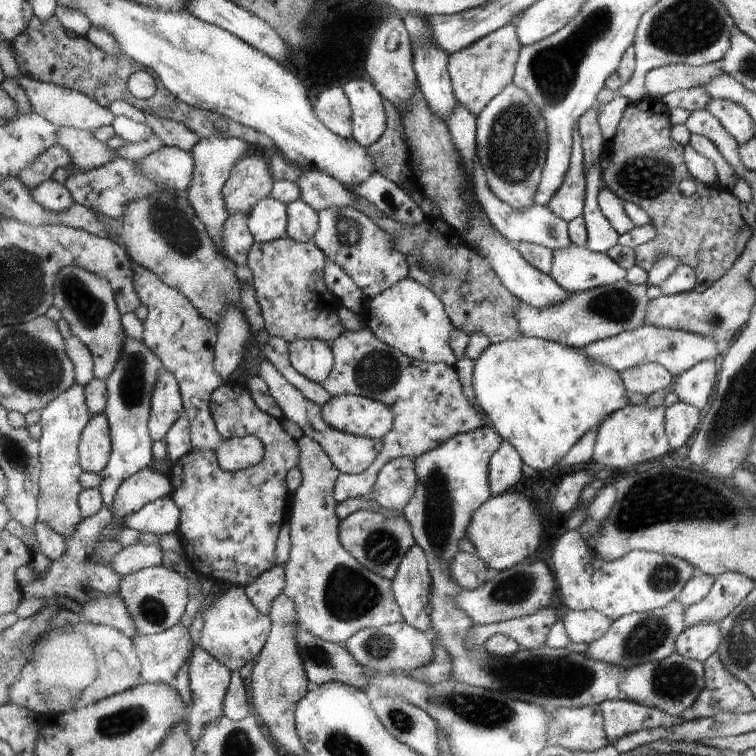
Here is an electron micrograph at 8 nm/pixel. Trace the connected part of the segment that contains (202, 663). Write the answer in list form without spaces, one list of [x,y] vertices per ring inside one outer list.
[[[198,646],[193,650],[192,657],[190,658],[189,671],[189,688],[191,690],[192,704],[189,710],[189,732],[193,742],[199,742],[205,726],[209,722],[213,722],[215,718],[221,718],[223,712],[223,700],[227,694],[229,684],[231,684],[232,672],[228,666],[221,664],[218,658],[213,658],[207,650]]]

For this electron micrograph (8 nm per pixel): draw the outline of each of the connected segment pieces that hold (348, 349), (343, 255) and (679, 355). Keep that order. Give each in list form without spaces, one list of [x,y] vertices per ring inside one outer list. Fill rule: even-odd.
[[[361,319],[362,329],[353,332],[345,330],[344,334],[335,340],[331,346],[336,364],[332,376],[322,385],[332,397],[345,394],[362,395],[369,399],[374,399],[385,404],[392,410],[394,415],[393,429],[382,438],[384,447],[381,454],[375,460],[375,464],[365,472],[358,475],[348,475],[341,473],[335,485],[335,500],[343,502],[349,498],[366,497],[376,490],[377,480],[380,472],[396,458],[412,458],[417,460],[429,450],[435,450],[439,443],[445,444],[458,433],[467,433],[471,430],[479,429],[486,424],[487,414],[482,413],[475,405],[469,401],[468,394],[460,380],[460,373],[455,367],[446,363],[432,363],[431,361],[419,361],[396,350],[391,345],[381,341]]]
[[[333,206],[318,212],[320,228],[312,241],[325,252],[328,261],[337,264],[361,288],[367,299],[373,299],[410,275],[405,256],[394,248],[390,235],[355,207]]]
[[[647,323],[633,332],[623,332],[619,336],[609,338],[609,340],[593,342],[593,344],[580,348],[580,350],[585,352],[593,362],[605,364],[605,366],[617,370],[620,375],[621,372],[625,372],[629,368],[635,368],[639,364],[657,362],[657,364],[665,366],[672,376],[679,376],[683,372],[687,372],[689,368],[693,368],[695,364],[699,364],[704,360],[717,361],[719,358],[717,344],[711,338],[705,338],[705,336],[699,336],[699,334],[685,332],[680,329],[651,326]]]

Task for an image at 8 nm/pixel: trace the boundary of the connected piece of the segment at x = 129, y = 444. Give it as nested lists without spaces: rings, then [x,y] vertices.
[[[126,338],[124,356],[115,366],[114,372],[106,379],[109,392],[108,407],[105,415],[108,417],[112,435],[113,450],[108,466],[101,471],[103,484],[99,490],[103,495],[107,508],[113,508],[113,501],[119,487],[128,478],[145,470],[153,462],[153,437],[149,431],[152,416],[152,399],[160,375],[164,372],[164,362],[142,340]]]

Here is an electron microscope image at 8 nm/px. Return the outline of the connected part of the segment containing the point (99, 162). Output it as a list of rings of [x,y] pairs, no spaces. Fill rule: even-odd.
[[[63,127],[57,132],[57,143],[71,152],[71,158],[75,162],[74,166],[79,166],[81,171],[90,171],[115,161],[120,156],[115,151],[109,150],[105,142],[101,142],[93,132],[75,129],[74,127]]]

